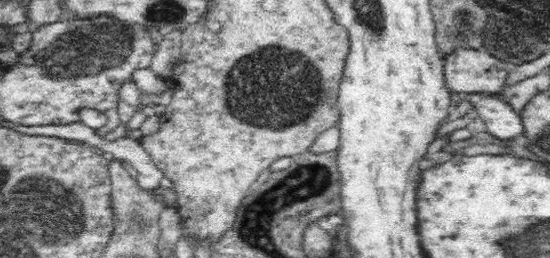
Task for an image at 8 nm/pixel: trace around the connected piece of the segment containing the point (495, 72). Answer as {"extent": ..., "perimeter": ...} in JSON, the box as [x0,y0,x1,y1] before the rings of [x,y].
{"extent":[444,50,520,94],"perimeter":[[[455,50],[444,58],[444,81],[452,92],[461,94],[498,94],[503,91],[506,79],[511,72],[516,72],[520,64],[497,59],[486,51]]]}

